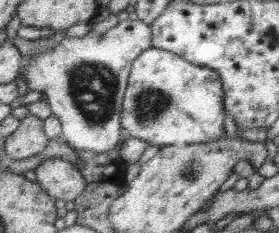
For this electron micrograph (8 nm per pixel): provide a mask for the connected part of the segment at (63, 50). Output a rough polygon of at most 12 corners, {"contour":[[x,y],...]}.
{"contour":[[131,16],[23,63],[73,150],[124,144],[134,60],[152,25]]}

